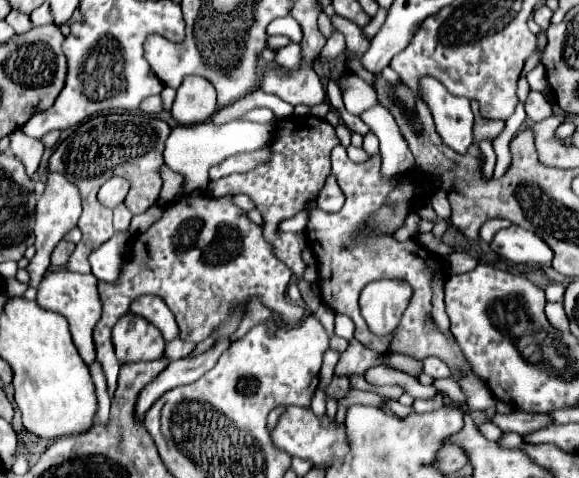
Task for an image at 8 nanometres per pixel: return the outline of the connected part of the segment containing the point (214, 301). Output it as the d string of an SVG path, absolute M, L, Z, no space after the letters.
M181 196L165 210L157 224L153 224L147 232L133 236L129 246L131 258L123 264L117 284L97 284L103 312L99 324L95 324L93 340L97 362L101 364L107 380L109 396L115 392L119 372L119 360L111 344L111 328L123 314L129 312L129 304L141 294L155 294L163 298L183 336L195 344L207 338L211 330L227 318L233 304L251 296L257 296L287 326L295 326L305 314L303 308L285 300L291 270L271 256L271 246L263 240L261 228L253 224L229 196Z

